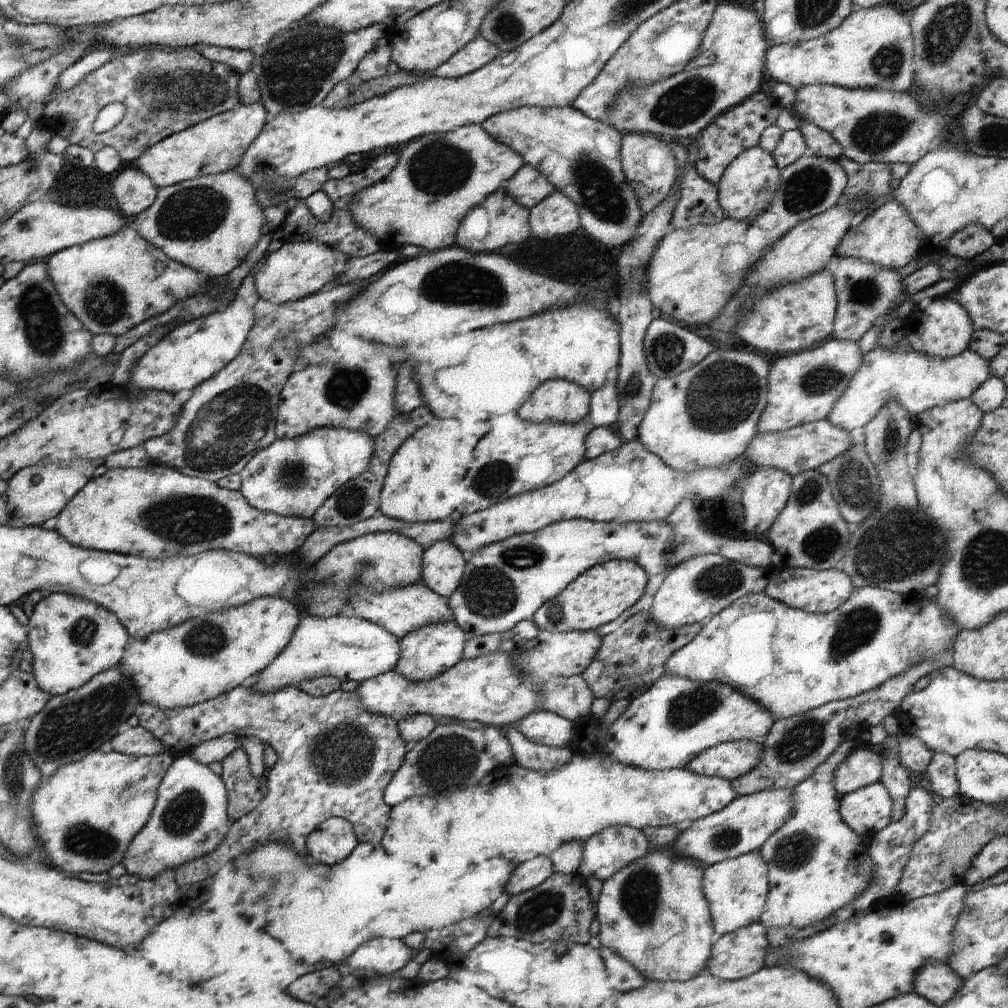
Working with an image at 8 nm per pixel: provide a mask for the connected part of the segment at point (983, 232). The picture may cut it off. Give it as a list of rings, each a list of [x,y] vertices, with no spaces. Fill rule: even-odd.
[[[968,224],[962,230],[954,232],[954,236],[949,238],[946,245],[950,254],[956,258],[974,260],[976,256],[986,252],[997,240],[987,228],[980,224]]]

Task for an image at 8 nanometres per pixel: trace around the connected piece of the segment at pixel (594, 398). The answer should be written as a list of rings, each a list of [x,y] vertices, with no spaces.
[[[619,367],[612,368],[606,378],[606,384],[600,390],[591,393],[589,413],[586,419],[596,428],[608,428],[618,420],[618,410],[620,410],[619,390],[617,389],[618,372]]]

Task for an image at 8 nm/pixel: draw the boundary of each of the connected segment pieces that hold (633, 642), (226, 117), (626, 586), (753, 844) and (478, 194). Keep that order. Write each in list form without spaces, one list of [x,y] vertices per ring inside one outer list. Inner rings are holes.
[[[638,612],[623,622],[620,628],[602,637],[599,655],[581,674],[582,678],[590,686],[594,698],[606,698],[610,703],[620,699],[634,700],[646,692],[664,674],[666,661],[678,649],[690,644],[690,641],[698,636],[702,626],[704,626],[704,622],[682,626],[682,628],[660,628],[650,618],[650,612]]]
[[[261,102],[250,106],[240,105],[232,110],[211,116],[186,130],[149,146],[135,160],[135,167],[144,172],[158,188],[172,186],[182,181],[235,170],[250,148],[250,143],[262,132],[270,114]]]
[[[611,560],[597,564],[578,576],[558,596],[545,602],[531,619],[540,631],[557,633],[596,630],[632,608],[644,594],[648,579],[642,566],[634,561]]]
[[[761,790],[756,794],[739,796],[722,810],[710,816],[687,823],[676,836],[674,845],[668,848],[674,850],[682,858],[699,860],[704,864],[713,865],[724,860],[732,860],[744,856],[759,848],[788,820],[793,810],[792,790]]]
[[[464,125],[453,131],[413,139],[398,149],[398,164],[384,180],[360,190],[350,202],[350,216],[378,238],[382,250],[398,250],[406,244],[437,251],[455,244],[459,223],[470,208],[482,204],[486,196],[501,188],[522,166],[522,155],[494,140],[481,125]]]

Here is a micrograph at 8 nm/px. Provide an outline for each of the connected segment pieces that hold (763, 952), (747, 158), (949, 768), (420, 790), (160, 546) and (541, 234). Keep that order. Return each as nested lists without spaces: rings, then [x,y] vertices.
[[[758,922],[717,937],[712,945],[712,956],[706,962],[706,972],[720,980],[735,981],[746,978],[767,966],[769,942],[765,926]]]
[[[752,147],[735,158],[717,182],[718,202],[732,220],[756,220],[773,203],[779,187],[781,169],[776,164],[773,154]]]
[[[933,753],[929,773],[931,792],[937,799],[954,798],[959,795],[955,768],[955,757]]]
[[[462,724],[436,725],[424,738],[409,746],[402,766],[386,786],[383,799],[388,806],[414,796],[450,796],[458,790],[478,784],[499,767],[516,765],[512,746],[498,727],[470,729]]]
[[[150,462],[148,465],[140,468],[114,468],[108,469],[103,475],[98,478],[90,479],[82,488],[81,491],[72,497],[72,500],[62,509],[62,512],[58,513],[55,518],[56,526],[55,530],[60,536],[66,536],[66,540],[70,544],[86,548],[94,549],[98,551],[108,551],[113,553],[120,553],[130,556],[141,556],[147,559],[160,559],[164,560],[166,556],[176,556],[176,554],[186,554],[186,556],[196,556],[204,551],[209,550],[229,550],[239,553],[246,553],[248,556],[254,556],[254,558],[262,559],[262,556],[269,553],[276,553],[278,557],[289,557],[296,553],[296,550],[303,546],[304,542],[317,527],[315,526],[311,518],[302,517],[286,517],[276,513],[264,512],[254,508],[246,502],[244,495],[240,491],[233,491],[227,488],[218,486],[218,483],[199,479],[196,477],[189,477],[181,472],[178,472],[175,468],[170,468],[156,462]]]
[[[552,192],[546,200],[529,209],[531,236],[540,240],[572,234],[580,227],[578,207],[563,192]]]

